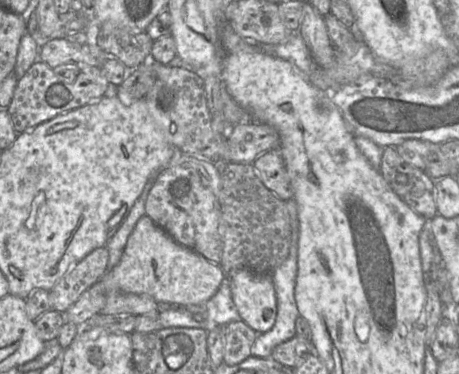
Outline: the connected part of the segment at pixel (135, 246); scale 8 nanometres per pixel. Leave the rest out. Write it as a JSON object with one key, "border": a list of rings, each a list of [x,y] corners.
{"border":[[[144,215],[128,237],[118,264],[106,273],[64,313],[65,321],[84,324],[101,313],[111,292],[151,296],[160,305],[181,307],[204,306],[227,279],[220,264],[207,260],[196,251],[175,241],[165,230]]]}

